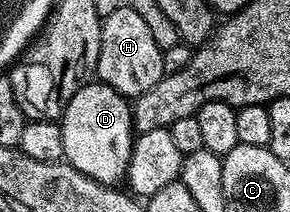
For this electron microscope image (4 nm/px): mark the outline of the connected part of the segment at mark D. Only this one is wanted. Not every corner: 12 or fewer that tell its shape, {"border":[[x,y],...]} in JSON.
{"border":[[91,80],[60,125],[62,157],[105,186],[136,137],[126,95]]}

